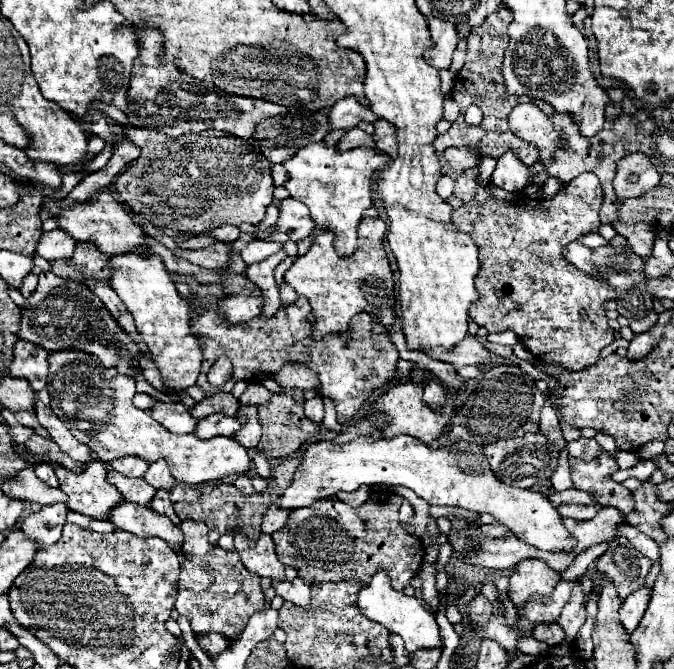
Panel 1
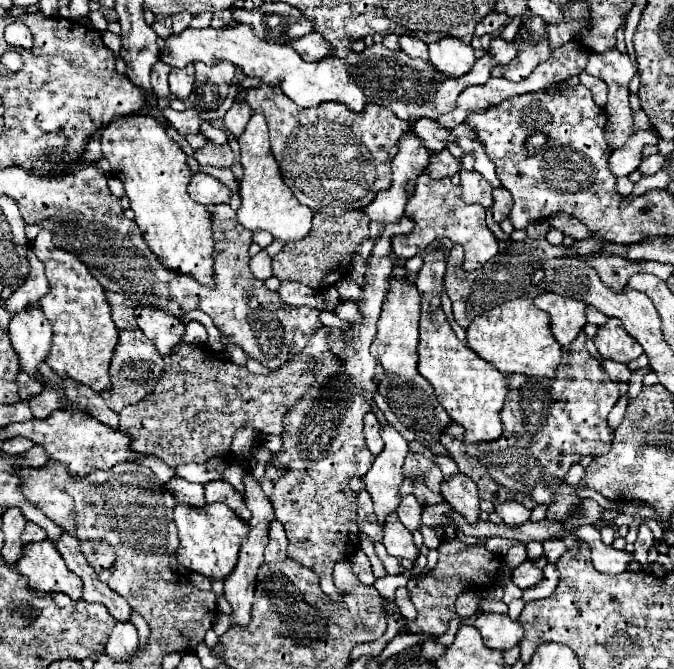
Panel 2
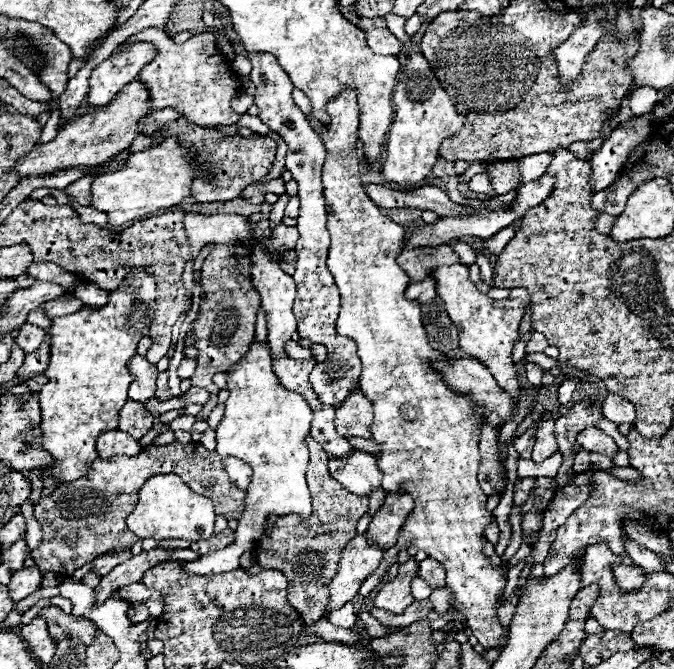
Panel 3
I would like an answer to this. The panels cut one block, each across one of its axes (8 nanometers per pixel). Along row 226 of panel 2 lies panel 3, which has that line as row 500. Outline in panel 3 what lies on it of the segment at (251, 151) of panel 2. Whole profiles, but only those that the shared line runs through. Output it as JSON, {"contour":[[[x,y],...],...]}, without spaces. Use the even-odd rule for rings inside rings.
{"contour":[[[252,342],[246,358],[240,360],[234,368],[226,370],[230,396],[226,400],[226,414],[216,428],[216,452],[220,456],[240,458],[254,470],[254,474],[246,492],[246,510],[238,522],[236,542],[228,548],[200,556],[196,562],[183,562],[182,570],[188,574],[224,574],[239,568],[240,556],[246,550],[252,550],[260,540],[260,534],[264,532],[264,520],[270,514],[298,514],[302,520],[312,514],[310,492],[304,480],[308,466],[308,448],[304,438],[310,432],[312,410],[300,394],[288,392],[280,386],[280,380],[272,370],[272,362],[274,358],[270,354],[268,342]]]}

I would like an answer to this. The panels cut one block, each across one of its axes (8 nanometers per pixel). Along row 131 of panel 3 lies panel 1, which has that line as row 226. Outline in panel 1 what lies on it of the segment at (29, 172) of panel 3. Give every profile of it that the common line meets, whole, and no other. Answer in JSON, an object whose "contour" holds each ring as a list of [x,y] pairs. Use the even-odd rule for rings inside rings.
{"contour":[[[100,192],[88,204],[74,204],[58,214],[58,226],[66,230],[78,242],[92,242],[96,248],[108,256],[136,252],[140,256],[150,256],[148,252],[148,236],[140,226],[136,226],[130,216],[126,214],[124,206],[114,200],[110,192]]]}

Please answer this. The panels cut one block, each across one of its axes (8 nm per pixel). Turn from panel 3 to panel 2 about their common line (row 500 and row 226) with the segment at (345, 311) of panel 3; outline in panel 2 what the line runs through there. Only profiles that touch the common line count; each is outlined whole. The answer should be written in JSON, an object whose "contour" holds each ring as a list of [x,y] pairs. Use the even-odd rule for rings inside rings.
{"contour":[[[422,174],[416,180],[414,196],[406,204],[408,216],[414,218],[414,230],[408,236],[410,244],[416,244],[418,248],[426,248],[436,238],[450,238],[454,244],[462,244],[464,248],[464,264],[462,268],[466,272],[472,272],[480,266],[484,266],[492,256],[498,254],[498,240],[488,230],[484,222],[484,208],[480,204],[466,204],[462,198],[462,188],[454,186],[450,178],[432,180],[426,174]]]}

